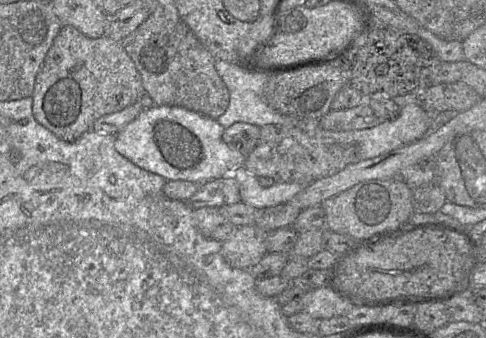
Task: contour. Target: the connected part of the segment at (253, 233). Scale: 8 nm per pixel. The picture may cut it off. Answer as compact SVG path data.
M255 225L238 227L231 237L222 242L221 255L231 267L249 270L267 254L266 237L267 231Z

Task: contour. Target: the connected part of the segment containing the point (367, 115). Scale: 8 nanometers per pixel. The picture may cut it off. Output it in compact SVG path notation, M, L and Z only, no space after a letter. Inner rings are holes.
M363 102L347 110L330 110L318 120L318 123L325 130L350 131L375 127L380 123L380 119L367 103Z

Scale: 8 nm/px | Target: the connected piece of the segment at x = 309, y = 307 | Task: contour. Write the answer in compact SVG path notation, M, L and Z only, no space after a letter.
M325 285L307 290L301 312L315 319L324 320L335 316L346 316L349 310L350 306Z

